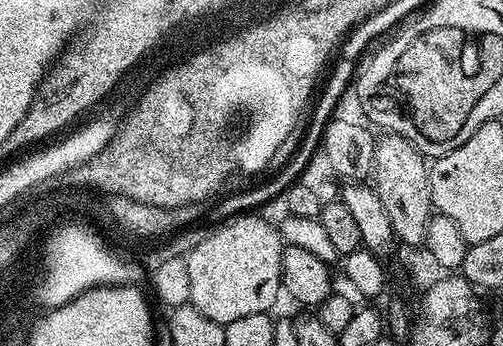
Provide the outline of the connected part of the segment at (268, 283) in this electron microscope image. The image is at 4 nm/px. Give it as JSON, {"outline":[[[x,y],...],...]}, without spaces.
{"outline":[[[238,215],[218,225],[221,226],[214,233],[206,232],[187,255],[191,275],[190,302],[199,311],[203,311],[207,319],[215,319],[221,325],[231,323],[235,319],[243,319],[243,315],[269,313],[277,301],[277,296],[282,296],[283,293],[281,279],[283,242],[280,232],[274,226],[268,225],[261,215]]]}

